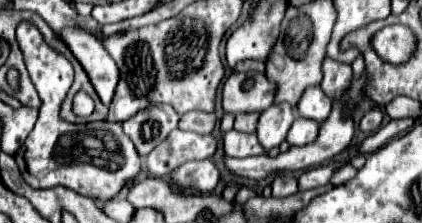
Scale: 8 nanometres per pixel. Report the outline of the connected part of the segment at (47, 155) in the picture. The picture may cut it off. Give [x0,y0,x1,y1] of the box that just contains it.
[16,20,142,200]

